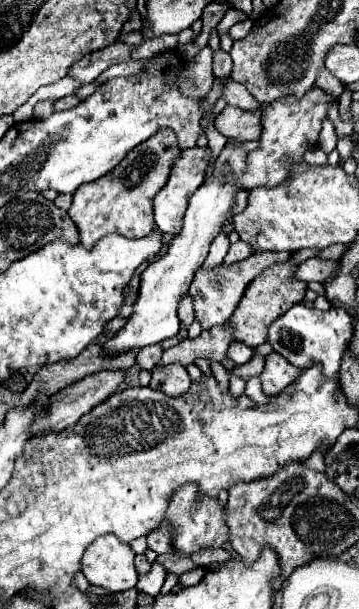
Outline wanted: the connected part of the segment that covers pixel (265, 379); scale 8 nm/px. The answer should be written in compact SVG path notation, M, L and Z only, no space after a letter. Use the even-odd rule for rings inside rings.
M272 352L272 354L266 356L266 366L264 366L264 372L260 374L262 390L268 396L276 396L290 382L294 382L300 374L302 374L302 370L294 368L286 358L282 358L280 354Z

